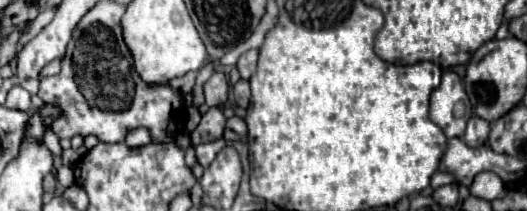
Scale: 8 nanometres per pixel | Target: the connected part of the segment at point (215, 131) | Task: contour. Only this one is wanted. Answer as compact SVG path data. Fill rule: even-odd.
M210 107L202 115L202 121L198 123L198 127L192 131L192 135L190 135L192 143L200 145L200 143L210 143L210 141L220 139L222 133L224 133L224 125L226 125L226 119L222 115L222 109Z

